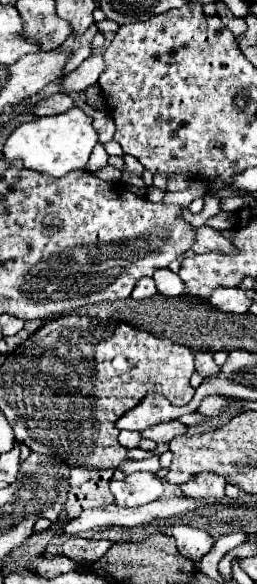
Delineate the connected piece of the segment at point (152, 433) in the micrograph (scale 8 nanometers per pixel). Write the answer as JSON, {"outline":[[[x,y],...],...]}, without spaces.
{"outline":[[[171,420],[171,422],[161,422],[161,424],[155,424],[151,426],[149,430],[143,430],[143,438],[151,438],[155,442],[171,442],[173,436],[177,434],[187,434],[189,426],[179,422],[179,420]]]}

